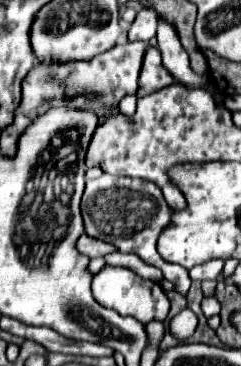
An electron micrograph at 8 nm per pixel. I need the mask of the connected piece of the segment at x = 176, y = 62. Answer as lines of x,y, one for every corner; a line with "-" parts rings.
159,18
157,42
159,42
159,52
163,56
163,66
173,74
175,82
181,82
181,84
191,86
191,88
205,88
207,78
199,76
191,70
189,56
179,42
177,30
173,28
173,24
169,24
163,18

